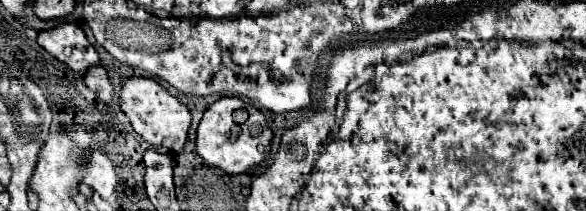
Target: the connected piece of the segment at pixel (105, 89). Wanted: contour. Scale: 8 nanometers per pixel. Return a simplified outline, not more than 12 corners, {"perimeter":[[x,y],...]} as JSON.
{"perimeter":[[92,65],[84,83],[98,101],[114,97],[106,69]]}

